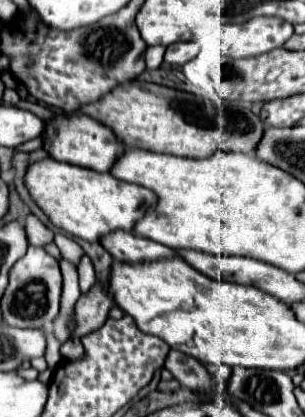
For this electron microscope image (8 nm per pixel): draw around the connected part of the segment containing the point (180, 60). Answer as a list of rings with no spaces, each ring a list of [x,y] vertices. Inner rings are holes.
[[[178,42],[178,44],[172,44],[166,50],[166,58],[164,60],[170,62],[170,64],[186,64],[198,52],[200,52],[200,46],[196,42]]]

